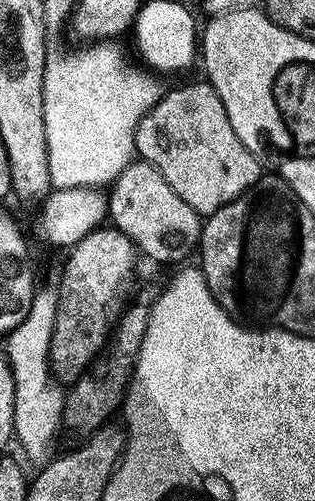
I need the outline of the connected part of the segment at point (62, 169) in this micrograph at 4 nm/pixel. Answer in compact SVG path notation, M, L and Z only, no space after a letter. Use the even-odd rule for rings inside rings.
M105 40L103 42L85 45L83 48L80 48L84 50L76 50L73 54L60 54L57 58L52 56L47 59L47 70L44 74L45 132L46 148L49 152L50 180L52 181L53 187L61 190L69 190L75 186L105 187L107 184L115 182L116 177L137 157L136 125L142 120L145 112L159 100L162 93L162 87L160 87L159 82L161 79L147 69L139 68L140 70L135 70L134 67L128 66L123 52L116 45L117 43L115 41Z

